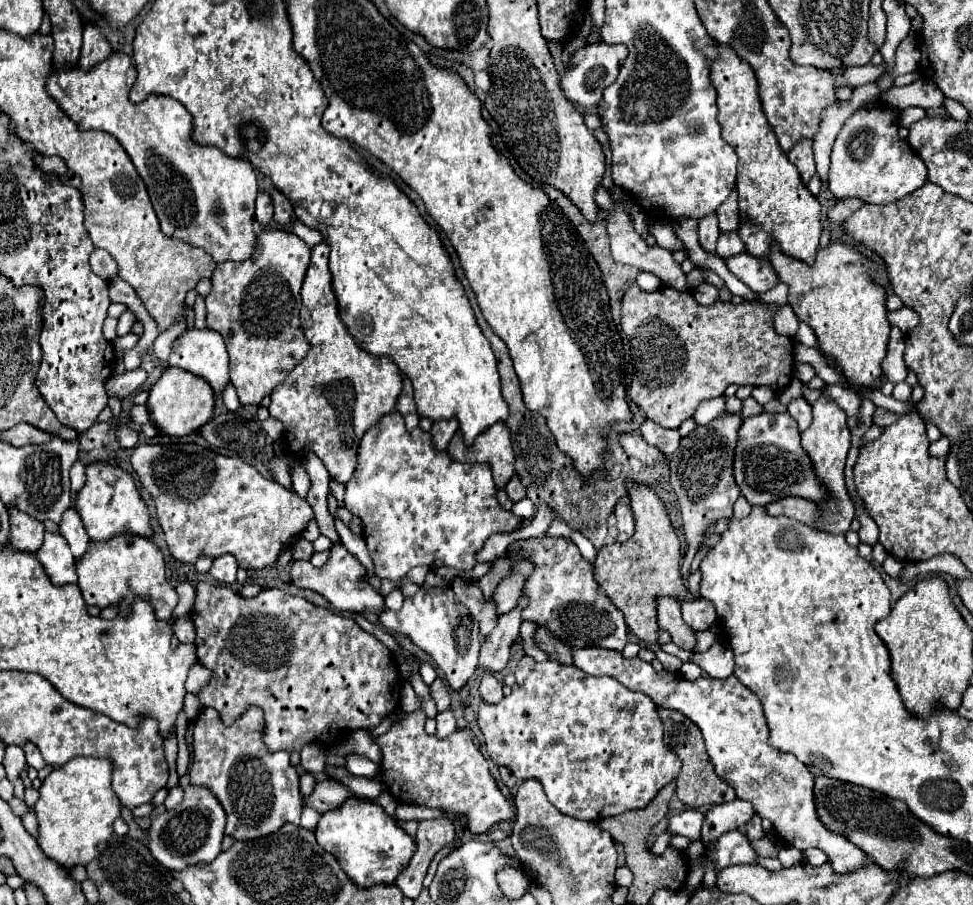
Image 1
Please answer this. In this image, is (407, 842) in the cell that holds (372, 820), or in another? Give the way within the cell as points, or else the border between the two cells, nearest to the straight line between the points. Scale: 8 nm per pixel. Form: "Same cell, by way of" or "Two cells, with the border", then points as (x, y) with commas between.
Same cell, by way of (385, 832)

